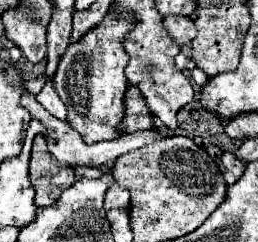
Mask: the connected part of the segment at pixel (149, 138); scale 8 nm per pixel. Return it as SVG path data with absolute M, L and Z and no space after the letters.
M23 94L21 104L31 112L33 118L39 118L45 126L47 126L47 144L49 144L49 152L61 162L61 164L69 164L69 166L77 166L77 164L85 164L85 166L107 166L111 164L115 158L119 158L121 154L127 154L131 150L137 150L145 144L151 144L155 140L161 138L161 134L157 130L141 130L141 132L131 132L131 134L123 134L117 140L109 140L109 142L97 142L97 144L85 144L81 134L77 134L77 130L73 130L67 122L53 118L37 100L33 94Z

